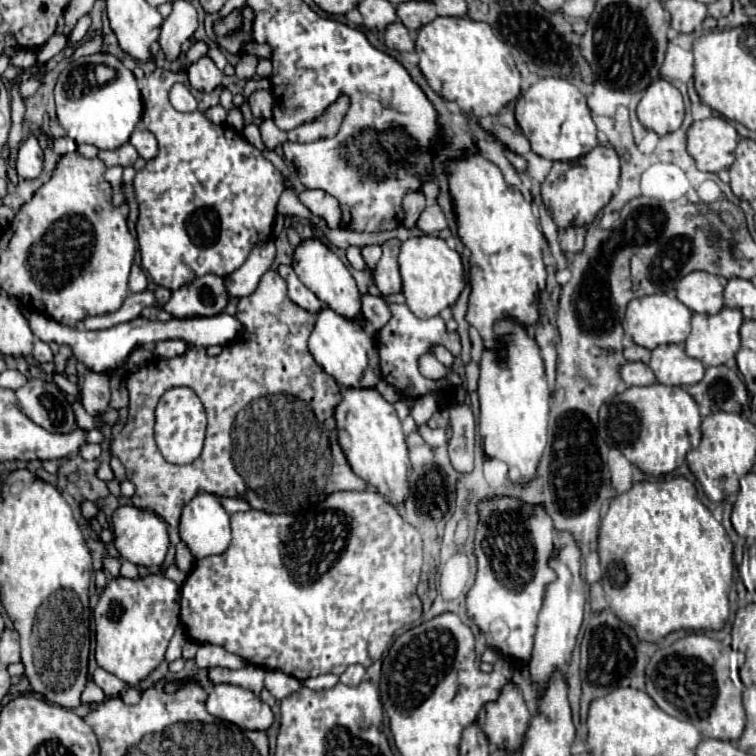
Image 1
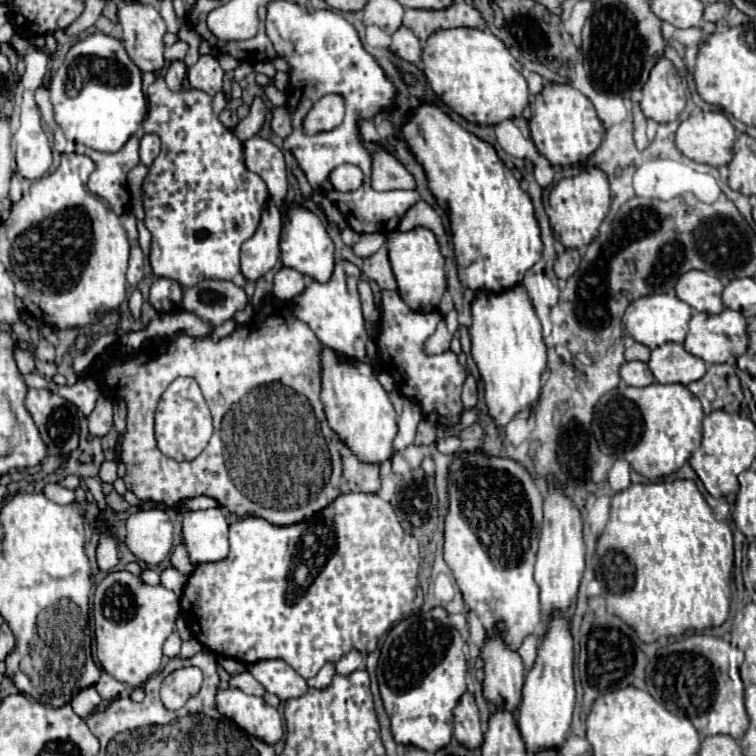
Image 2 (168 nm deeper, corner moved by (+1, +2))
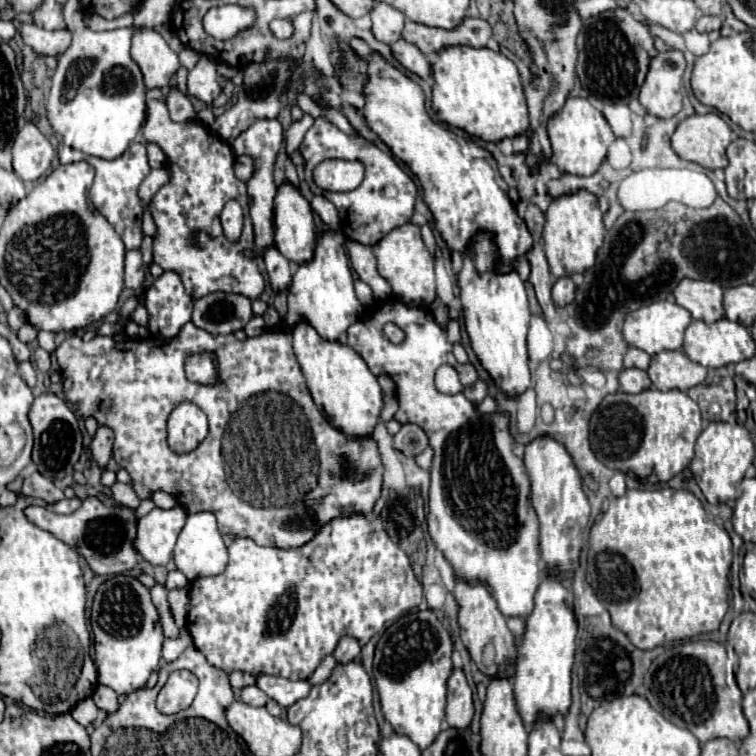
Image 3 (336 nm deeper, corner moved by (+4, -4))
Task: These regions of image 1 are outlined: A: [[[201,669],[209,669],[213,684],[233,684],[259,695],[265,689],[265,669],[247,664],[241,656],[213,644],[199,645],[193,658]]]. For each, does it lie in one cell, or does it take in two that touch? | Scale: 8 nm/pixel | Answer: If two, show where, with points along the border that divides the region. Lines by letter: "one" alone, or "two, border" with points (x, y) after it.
A: two, border (245, 664), (238, 668), (215, 666), (209, 669)

